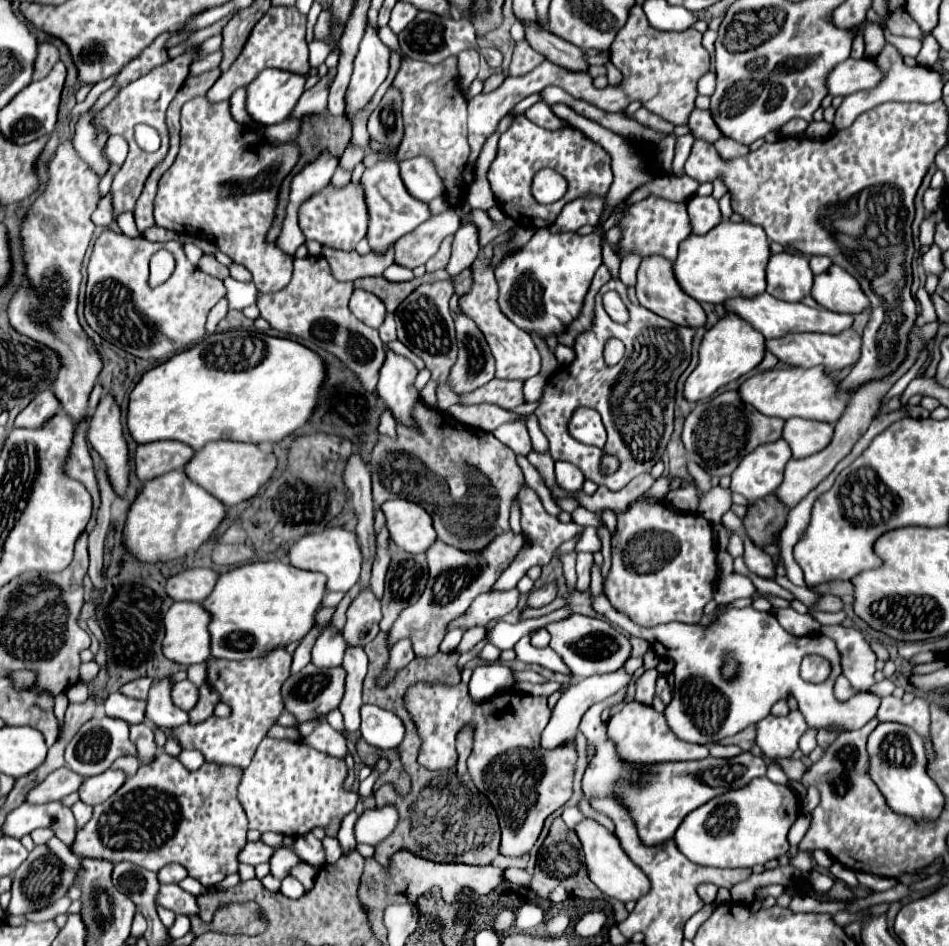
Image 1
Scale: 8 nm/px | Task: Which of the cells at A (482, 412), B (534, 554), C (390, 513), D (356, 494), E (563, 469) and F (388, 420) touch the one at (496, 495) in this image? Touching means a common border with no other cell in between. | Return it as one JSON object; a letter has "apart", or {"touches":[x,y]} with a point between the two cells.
{"A":{"touches":[467,424]},"B":{"touches":[519,492]},"C":{"touches":[416,504]},"D":{"touches":[371,484]},"E":"apart","F":{"touches":[390,435]}}

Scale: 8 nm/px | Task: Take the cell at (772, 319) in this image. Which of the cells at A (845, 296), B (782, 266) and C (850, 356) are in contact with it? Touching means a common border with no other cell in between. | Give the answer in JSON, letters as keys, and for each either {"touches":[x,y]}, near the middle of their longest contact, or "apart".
{"A":{"touches":[835,311]},"B":{"touches":[781,298]},"C":{"touches":[809,332]}}

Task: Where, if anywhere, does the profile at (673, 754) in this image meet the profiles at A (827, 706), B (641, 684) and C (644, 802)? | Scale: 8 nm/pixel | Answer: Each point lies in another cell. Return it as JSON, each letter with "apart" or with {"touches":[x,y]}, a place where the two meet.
{"A":{"touches":[677,736]},"B":{"touches":[643,703]},"C":{"touches":[646,763]}}

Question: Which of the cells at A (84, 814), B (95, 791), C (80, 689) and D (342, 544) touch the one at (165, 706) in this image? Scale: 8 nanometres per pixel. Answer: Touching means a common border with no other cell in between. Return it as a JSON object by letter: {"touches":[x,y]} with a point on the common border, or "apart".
{"A":"apart","B":"apart","C":"apart","D":"apart"}

